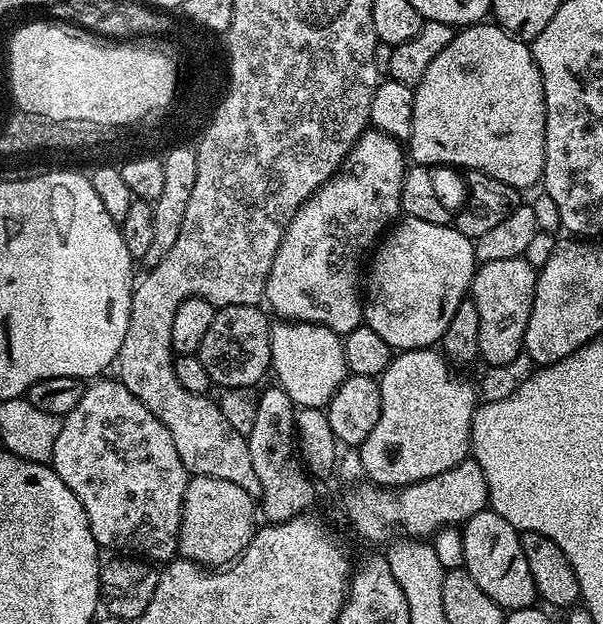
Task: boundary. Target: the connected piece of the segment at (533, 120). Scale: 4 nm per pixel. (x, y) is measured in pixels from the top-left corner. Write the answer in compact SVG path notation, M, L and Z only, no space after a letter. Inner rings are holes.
M476 24L474 26L462 27L437 52L437 57L429 63L429 68L425 68L425 76L414 86L415 103L413 104L413 128L409 139L409 158L412 163L436 168L435 166L463 166L464 171L480 170L483 174L493 176L493 180L501 180L501 184L509 184L519 191L526 191L526 186L531 186L540 181L543 176L543 165L545 164L545 92L543 91L543 81L541 72L535 63L535 57L531 55L530 45L524 39L515 37L509 31L504 30L498 24Z

